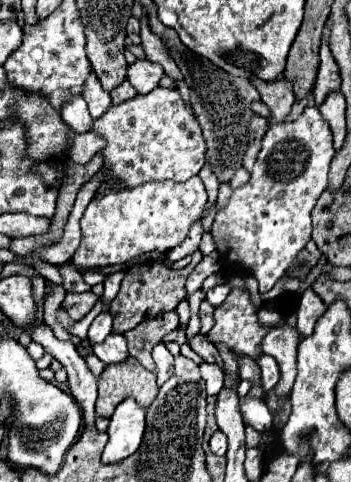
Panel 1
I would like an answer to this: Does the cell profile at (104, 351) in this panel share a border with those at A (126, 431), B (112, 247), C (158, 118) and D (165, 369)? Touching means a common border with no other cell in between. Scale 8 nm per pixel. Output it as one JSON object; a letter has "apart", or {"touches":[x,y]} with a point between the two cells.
{"A":"apart","B":"apart","C":"apart","D":"apart"}

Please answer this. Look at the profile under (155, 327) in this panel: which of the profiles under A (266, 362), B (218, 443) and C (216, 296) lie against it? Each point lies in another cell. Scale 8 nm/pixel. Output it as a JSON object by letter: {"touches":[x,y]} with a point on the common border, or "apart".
{"A":"apart","B":"apart","C":"apart"}

